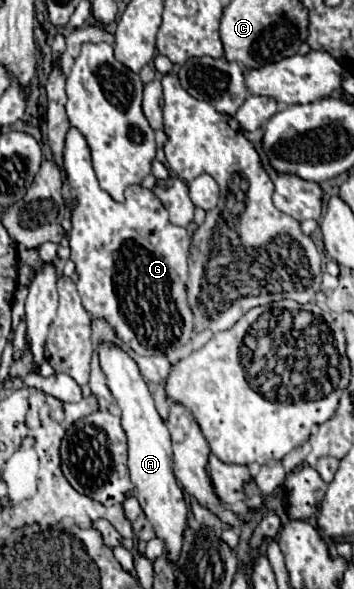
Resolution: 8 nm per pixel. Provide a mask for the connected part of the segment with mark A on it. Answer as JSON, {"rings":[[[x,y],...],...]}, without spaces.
{"rings":[[[101,342],[97,348],[101,370],[107,378],[107,386],[121,408],[121,426],[129,440],[129,476],[137,490],[137,500],[143,508],[143,514],[153,526],[153,532],[159,540],[165,542],[165,556],[171,564],[179,560],[183,546],[183,532],[187,528],[187,504],[181,486],[177,484],[171,470],[171,440],[165,422],[155,410],[153,396],[147,388],[145,378],[141,376],[135,360],[111,342]]]}

